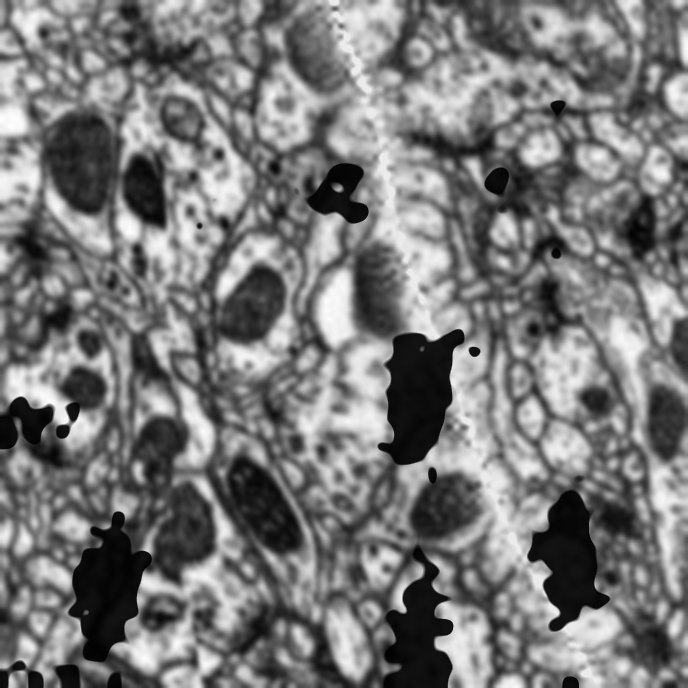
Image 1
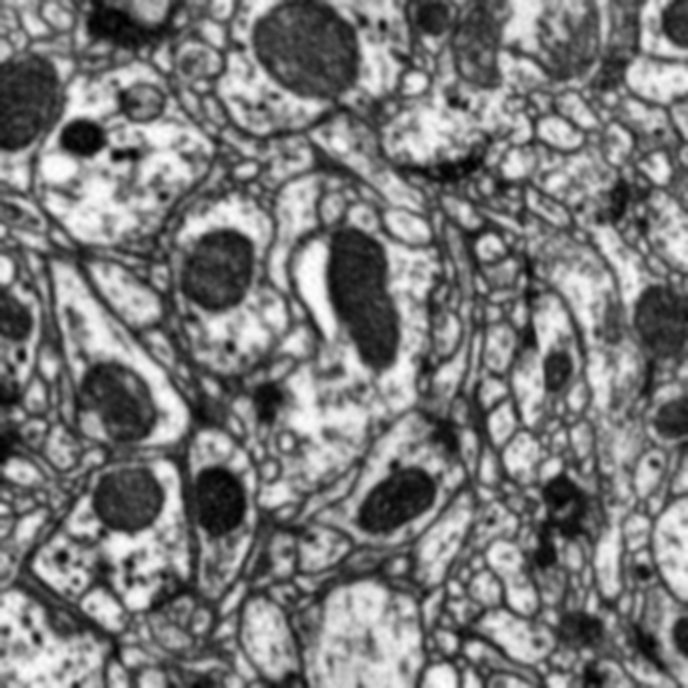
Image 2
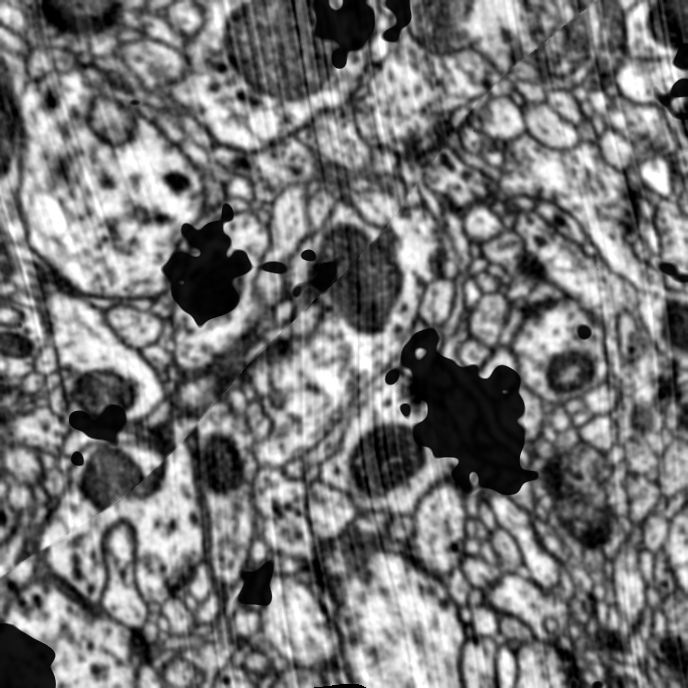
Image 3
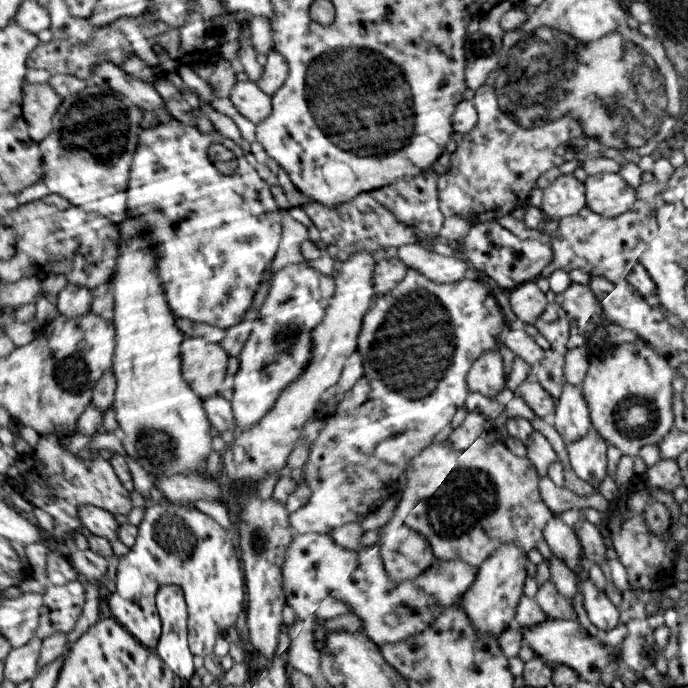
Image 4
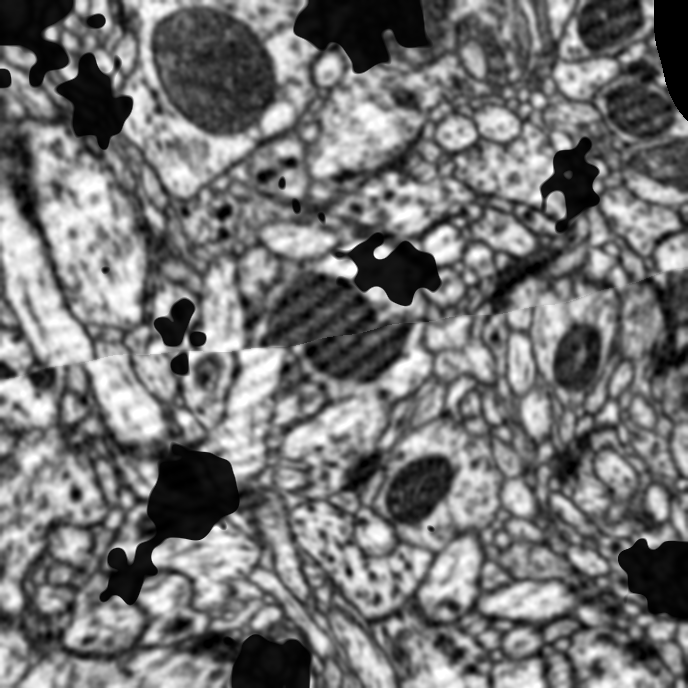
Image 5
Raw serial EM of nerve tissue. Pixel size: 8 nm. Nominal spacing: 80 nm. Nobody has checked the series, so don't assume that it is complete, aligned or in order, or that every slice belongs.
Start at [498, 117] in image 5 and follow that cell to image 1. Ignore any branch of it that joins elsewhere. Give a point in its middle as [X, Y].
[596, 162]

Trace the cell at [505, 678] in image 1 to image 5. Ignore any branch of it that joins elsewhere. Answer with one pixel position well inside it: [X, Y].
[518, 685]

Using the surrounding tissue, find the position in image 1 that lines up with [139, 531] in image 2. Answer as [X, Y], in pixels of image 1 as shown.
[207, 558]

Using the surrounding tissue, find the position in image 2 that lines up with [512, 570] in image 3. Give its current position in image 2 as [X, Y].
[490, 601]

